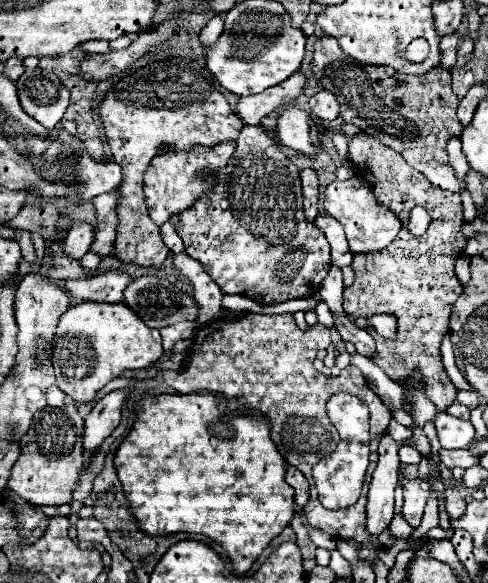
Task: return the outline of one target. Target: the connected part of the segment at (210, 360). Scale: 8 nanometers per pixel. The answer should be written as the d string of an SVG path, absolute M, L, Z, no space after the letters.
M245 313L237 319L233 317L219 317L211 321L209 325L201 327L195 335L193 349L189 353L189 363L181 371L163 371L163 381L173 387L177 393L195 393L195 391L209 391L209 393L223 393L229 399L229 409L233 411L261 411L265 417L271 419L271 435L277 443L281 455L287 459L287 463L297 463L299 471L313 483L311 467L327 457L335 449L337 433L331 427L331 421L327 417L327 399L335 391L347 391L353 395L359 395L361 401L371 411L371 463L363 485L363 495L359 501L345 511L329 511L325 509L315 489L311 487L311 499L303 507L303 515L307 517L307 523L311 527L323 529L333 539L351 539L357 543L375 543L381 547L393 547L397 537L391 535L389 527L379 533L371 535L367 531L367 489L371 475L377 465L377 445L387 431L391 421L389 407L373 393L373 389L367 385L363 373L357 367L345 367L341 369L339 377L323 375L313 367L313 361L317 357L317 351L327 349L331 345L329 339L329 327L315 323L307 329L299 329L293 315L263 315L263 313Z

